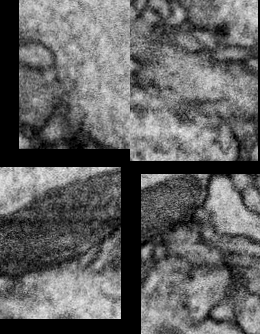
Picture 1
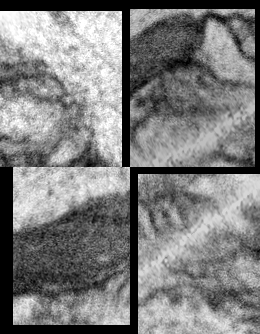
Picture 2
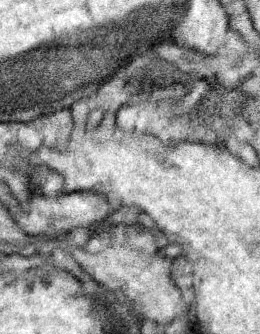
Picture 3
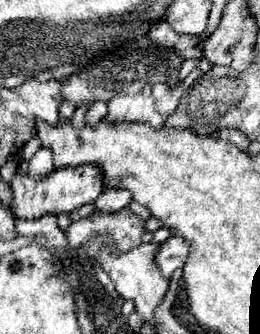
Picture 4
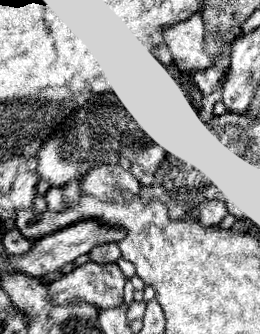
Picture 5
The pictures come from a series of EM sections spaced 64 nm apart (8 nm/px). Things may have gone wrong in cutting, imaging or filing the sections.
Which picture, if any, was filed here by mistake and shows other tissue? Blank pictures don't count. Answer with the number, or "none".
none

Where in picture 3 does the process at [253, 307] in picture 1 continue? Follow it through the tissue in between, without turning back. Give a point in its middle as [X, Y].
[239, 148]

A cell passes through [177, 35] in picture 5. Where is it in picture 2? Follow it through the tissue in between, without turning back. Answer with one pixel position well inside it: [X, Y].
[221, 55]

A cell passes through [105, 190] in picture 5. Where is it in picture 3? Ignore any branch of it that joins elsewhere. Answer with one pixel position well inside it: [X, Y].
[170, 121]

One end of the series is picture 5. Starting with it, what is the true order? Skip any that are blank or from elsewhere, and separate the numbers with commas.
5, 4, 3, 2, 1

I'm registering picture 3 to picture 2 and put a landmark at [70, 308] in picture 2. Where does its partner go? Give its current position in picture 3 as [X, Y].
[38, 132]

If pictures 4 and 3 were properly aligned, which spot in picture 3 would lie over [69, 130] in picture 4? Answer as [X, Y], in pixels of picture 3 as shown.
[80, 155]

